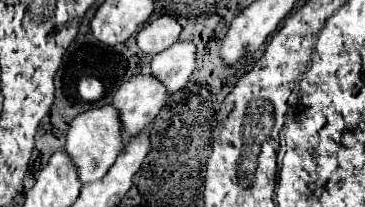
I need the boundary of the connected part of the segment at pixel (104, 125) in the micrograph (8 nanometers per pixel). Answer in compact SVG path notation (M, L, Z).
M111 104L109 106L101 106L101 108L91 108L91 110L79 114L71 122L71 128L67 132L65 152L73 160L81 184L97 182L107 174L109 166L113 166L115 158L123 150L121 138L123 136L119 134L119 116L115 114L115 108Z

